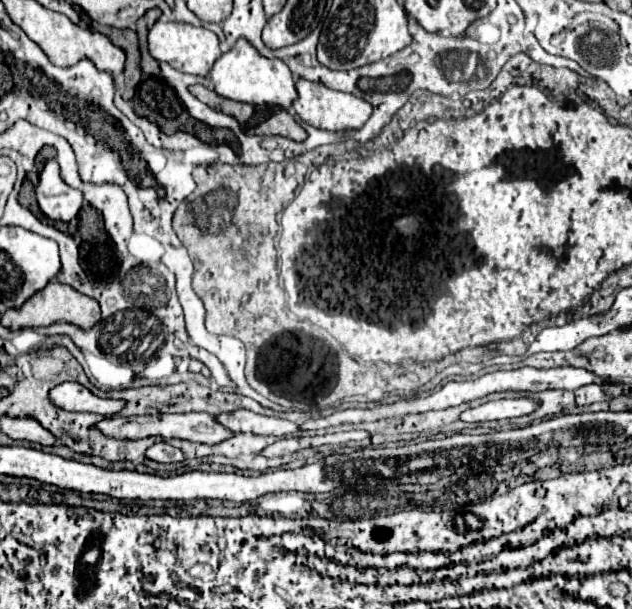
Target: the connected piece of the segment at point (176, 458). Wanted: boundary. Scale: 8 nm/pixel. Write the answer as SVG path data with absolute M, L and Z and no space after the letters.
M157 442L147 450L147 458L155 460L155 462L181 462L181 460L185 460L185 454L167 442Z

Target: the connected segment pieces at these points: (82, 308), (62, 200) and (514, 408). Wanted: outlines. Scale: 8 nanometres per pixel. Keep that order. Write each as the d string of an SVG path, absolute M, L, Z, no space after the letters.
M53 280L43 290L35 292L23 306L7 308L5 314L1 316L1 324L7 326L7 328L13 328L13 330L49 326L49 324L55 324L55 322L71 322L71 324L77 324L79 328L87 330L87 328L93 328L99 320L101 320L99 302L91 296L77 292L75 288L71 288L67 284L61 284L59 280Z
M49 160L45 164L37 186L37 200L45 216L63 222L73 220L83 206L81 190L75 190L69 184L65 184L57 160Z
M503 398L487 402L477 408L469 408L461 414L463 422L485 422L485 420L503 420L515 416L527 416L539 408L539 402L533 398Z

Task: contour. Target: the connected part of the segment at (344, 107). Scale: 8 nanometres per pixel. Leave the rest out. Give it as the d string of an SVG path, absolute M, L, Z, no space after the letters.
M299 78L295 82L297 86L297 100L293 102L293 108L297 112L297 116L303 120L303 122L309 122L317 128L323 128L323 130L347 130L347 128L361 128L371 112L373 112L373 106L355 96L355 94L349 94L349 92L339 92L339 90L333 90L333 88L327 88L325 84L321 82L309 82L309 80L303 80Z

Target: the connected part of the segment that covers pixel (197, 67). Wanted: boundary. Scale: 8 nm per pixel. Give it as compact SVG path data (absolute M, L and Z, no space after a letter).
M157 20L155 26L149 30L149 52L157 62L167 62L177 70L195 76L207 76L215 60L221 56L219 38L215 32L185 22L161 22L161 20Z

